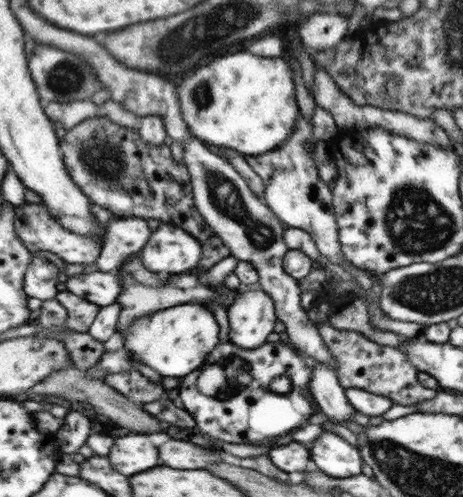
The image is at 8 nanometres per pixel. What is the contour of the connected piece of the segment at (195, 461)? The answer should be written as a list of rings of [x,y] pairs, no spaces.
[[[170,438],[167,443],[158,447],[162,451],[164,465],[172,469],[204,469],[206,465],[218,463],[222,450],[202,449],[202,446],[192,445],[188,441],[176,441]]]

